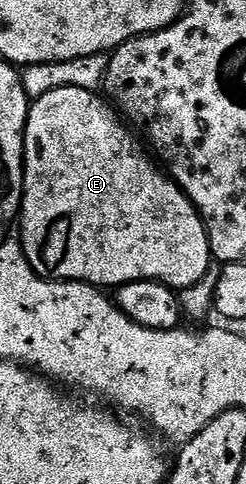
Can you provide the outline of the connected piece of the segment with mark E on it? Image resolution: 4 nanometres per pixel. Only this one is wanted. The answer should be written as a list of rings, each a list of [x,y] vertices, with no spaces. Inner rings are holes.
[[[78,88],[51,90],[51,94],[43,94],[43,98],[30,103],[29,117],[25,123],[25,189],[21,195],[19,213],[19,225],[21,224],[19,243],[36,276],[43,276],[46,280],[80,280],[82,284],[91,284],[102,290],[113,290],[136,280],[154,280],[171,289],[184,290],[195,286],[210,275],[209,264],[214,263],[213,251],[209,245],[205,223],[201,221],[197,208],[187,199],[185,191],[150,159],[142,141],[140,139],[137,141],[132,134],[134,135],[127,127],[126,121],[115,111],[114,105],[97,92]]]

